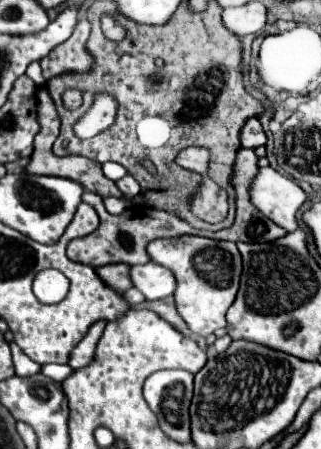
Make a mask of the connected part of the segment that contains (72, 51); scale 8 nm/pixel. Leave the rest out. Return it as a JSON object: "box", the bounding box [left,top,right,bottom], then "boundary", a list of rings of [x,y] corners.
{"box":[40,17,94,81],"boundary":[[[82,17],[74,27],[74,33],[64,43],[56,45],[40,63],[42,63],[42,77],[50,81],[52,77],[64,73],[88,73],[94,65],[94,55],[88,51],[86,41],[90,37],[90,21]]]}

